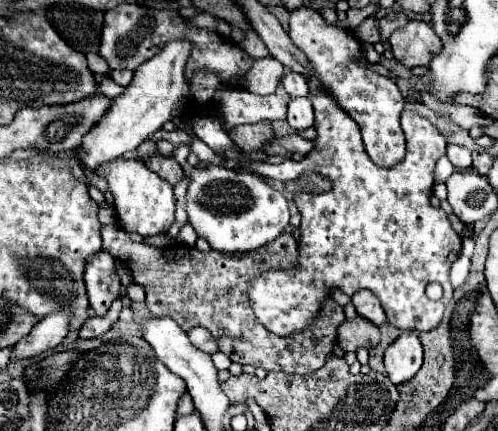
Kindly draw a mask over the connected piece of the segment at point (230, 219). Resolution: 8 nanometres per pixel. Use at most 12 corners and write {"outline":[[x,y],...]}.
{"outline":[[221,166],[191,176],[189,222],[213,250],[251,252],[289,228],[261,176]]}

